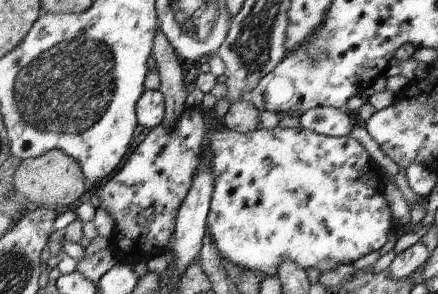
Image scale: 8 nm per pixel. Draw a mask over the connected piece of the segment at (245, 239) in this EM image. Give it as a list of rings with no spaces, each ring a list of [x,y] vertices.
[[[185,106],[185,110],[174,125],[165,126],[163,122],[153,127],[137,148],[129,153],[128,159],[121,165],[121,172],[115,171],[104,183],[92,189],[91,194],[95,195],[100,202],[97,210],[102,209],[107,212],[115,223],[114,231],[111,234],[113,248],[111,251],[120,262],[133,265],[135,262],[147,261],[151,257],[166,252],[171,243],[172,235],[175,234],[176,219],[181,208],[181,202],[185,200],[185,196],[187,196],[193,184],[194,173],[202,164],[202,159],[206,156],[206,153],[212,155],[210,172],[215,176],[215,186],[211,195],[209,214],[206,218],[206,228],[210,232],[213,244],[218,249],[218,253],[225,264],[231,263],[248,271],[260,272],[264,277],[278,275],[280,265],[283,265],[286,261],[297,263],[305,272],[309,268],[315,268],[321,273],[326,273],[327,271],[333,271],[338,265],[354,263],[366,254],[379,250],[389,240],[391,232],[393,232],[393,216],[391,216],[391,210],[387,210],[387,200],[383,196],[383,184],[381,184],[381,196],[379,196],[379,168],[375,166],[375,162],[371,160],[371,156],[367,154],[365,147],[357,140],[350,136],[328,137],[301,126],[288,129],[277,125],[271,130],[259,128],[247,133],[238,133],[233,129],[225,128],[222,122],[216,121],[213,122],[213,125],[208,125],[206,121],[207,112],[211,112],[211,110],[204,111],[199,106]]]

